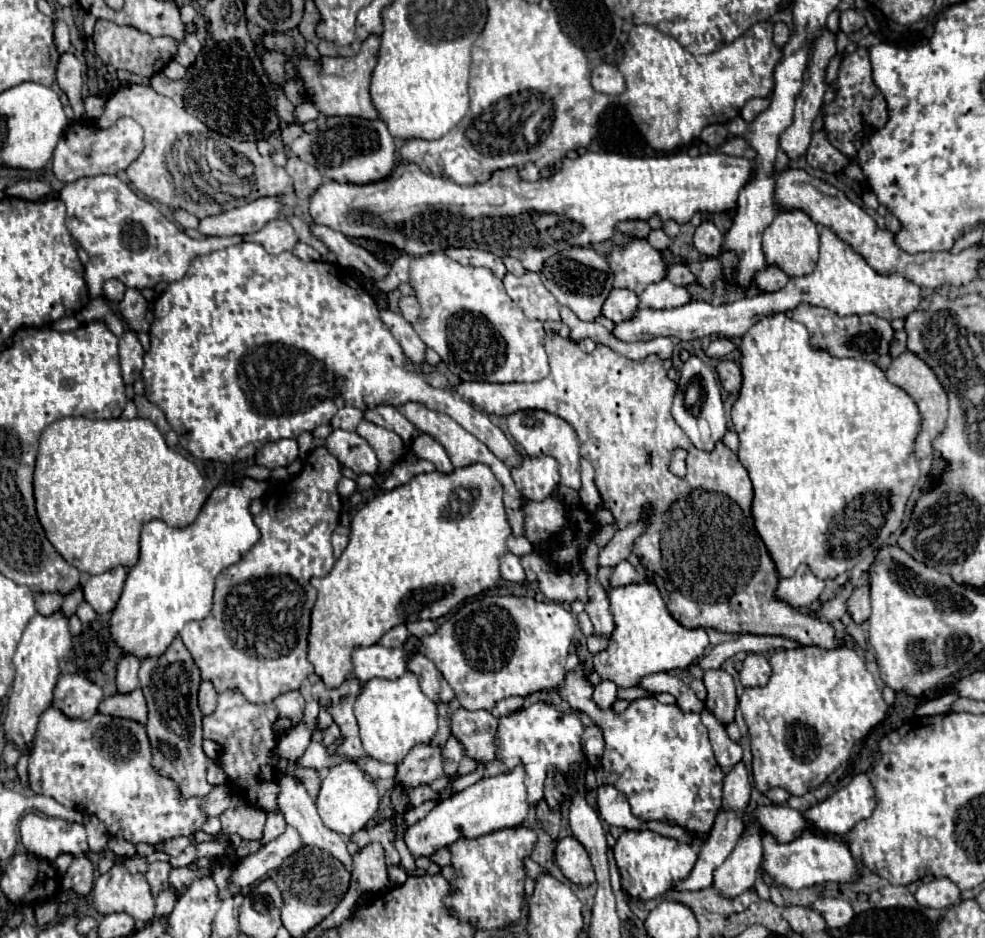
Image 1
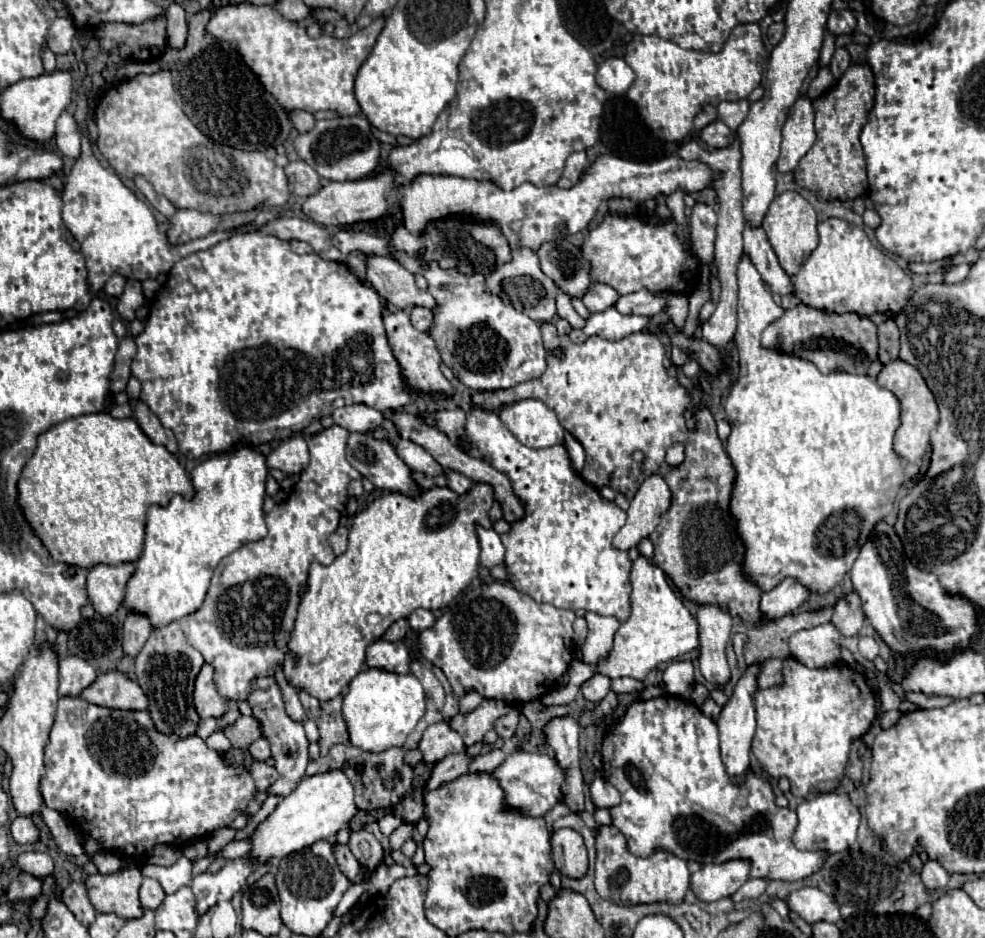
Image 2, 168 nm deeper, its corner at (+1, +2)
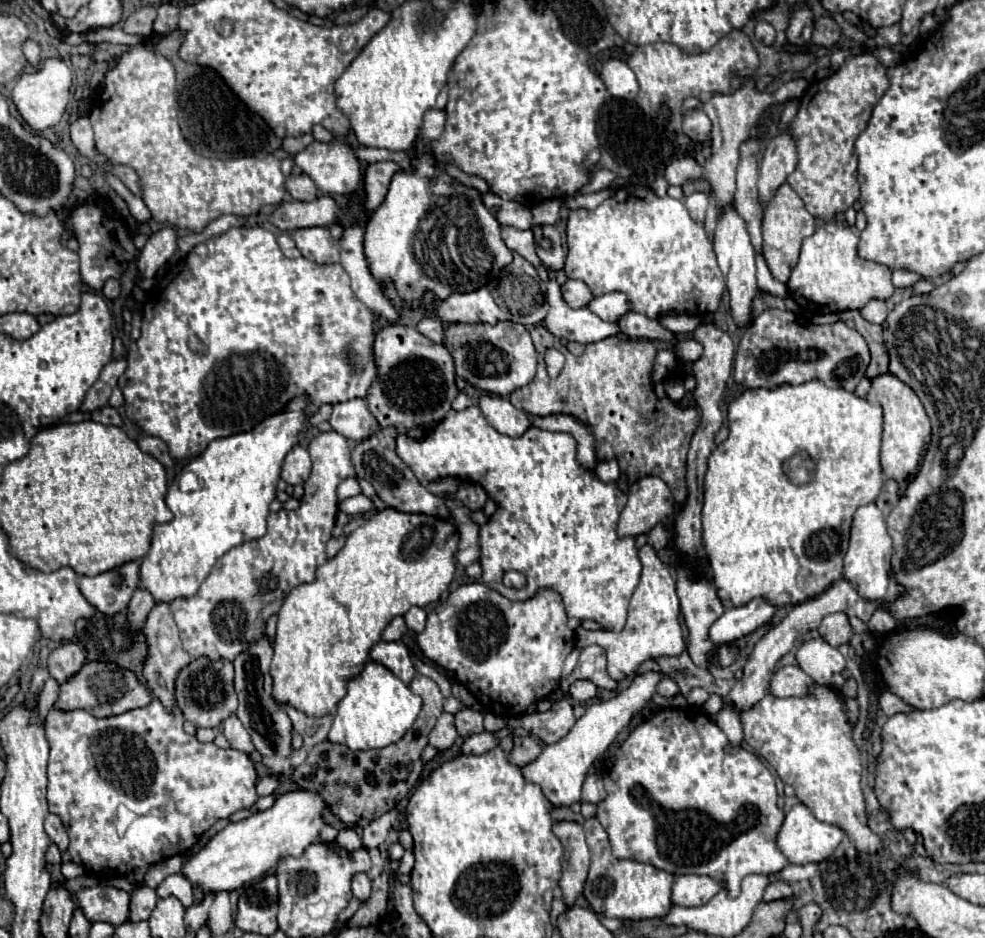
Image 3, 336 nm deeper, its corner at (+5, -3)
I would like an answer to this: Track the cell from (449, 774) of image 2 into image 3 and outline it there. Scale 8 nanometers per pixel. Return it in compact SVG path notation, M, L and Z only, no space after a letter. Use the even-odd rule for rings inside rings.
M484 731L484 733L478 733L478 735L472 735L464 741L462 745L462 751L460 753L474 753L474 755L480 755L480 753L486 753L490 749L494 749L498 745L498 739L494 739L492 733Z

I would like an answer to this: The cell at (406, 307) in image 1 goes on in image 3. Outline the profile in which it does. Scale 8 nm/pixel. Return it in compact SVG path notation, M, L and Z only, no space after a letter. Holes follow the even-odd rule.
M424 317L424 319L418 321L416 329L418 329L424 337L428 337L430 341L434 341L434 343L442 343L444 327L442 327L440 319L436 319L436 317Z

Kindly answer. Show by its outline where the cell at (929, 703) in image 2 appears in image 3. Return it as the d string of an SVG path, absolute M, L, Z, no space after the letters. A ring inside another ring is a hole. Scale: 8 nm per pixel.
M884 691L882 695L880 695L880 707L882 707L882 711L888 715L888 717L892 717L892 715L896 715L896 713L910 713L914 707L910 707L908 703L904 703L898 695L894 695L894 693L890 693L890 691Z

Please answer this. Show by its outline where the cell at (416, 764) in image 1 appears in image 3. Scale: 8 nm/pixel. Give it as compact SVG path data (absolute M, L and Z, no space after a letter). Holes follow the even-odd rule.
M442 713L440 719L436 721L436 727L432 729L430 737L428 737L428 745L432 745L438 751L446 751L448 747L454 745L458 733L454 727L454 715L450 713Z

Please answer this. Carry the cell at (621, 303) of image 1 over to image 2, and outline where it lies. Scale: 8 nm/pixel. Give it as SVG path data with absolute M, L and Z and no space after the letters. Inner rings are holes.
M592 284L586 294L582 296L584 306L590 312L602 312L602 308L610 308L614 306L614 300L618 300L618 292L614 292L614 288L606 286L606 284Z

